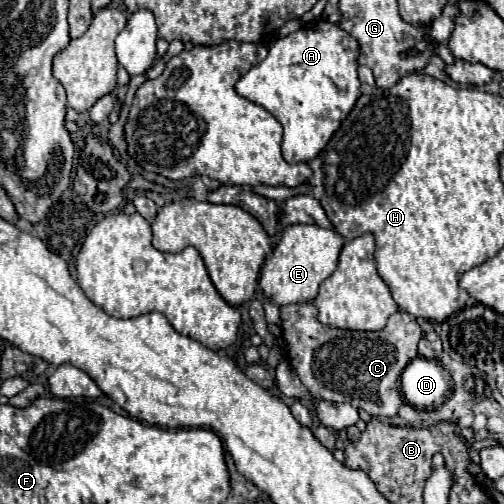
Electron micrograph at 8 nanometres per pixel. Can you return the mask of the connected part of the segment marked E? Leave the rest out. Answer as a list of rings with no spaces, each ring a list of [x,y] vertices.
[[[308,224],[286,226],[280,242],[276,244],[272,256],[264,262],[260,272],[260,288],[264,292],[264,298],[272,300],[276,306],[314,300],[318,286],[336,270],[342,246],[344,242],[334,230]]]

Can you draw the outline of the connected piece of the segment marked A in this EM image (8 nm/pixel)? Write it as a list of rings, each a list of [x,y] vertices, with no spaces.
[[[320,20],[320,32],[314,28],[300,28],[288,34],[286,38],[276,40],[268,50],[266,60],[252,66],[236,82],[234,90],[242,98],[266,108],[282,124],[284,136],[280,148],[288,164],[310,162],[312,158],[316,158],[322,152],[322,148],[328,144],[332,134],[338,130],[340,122],[348,116],[348,112],[356,104],[360,96],[360,80],[356,74],[358,52],[360,52],[358,42],[346,30],[340,30],[336,24],[330,24],[326,20]]]

